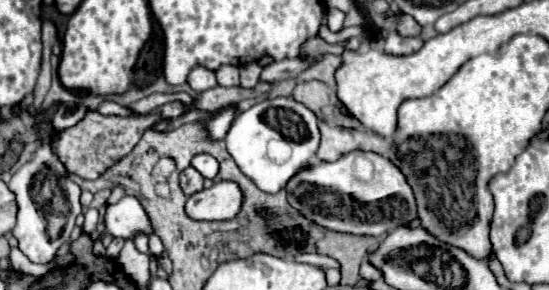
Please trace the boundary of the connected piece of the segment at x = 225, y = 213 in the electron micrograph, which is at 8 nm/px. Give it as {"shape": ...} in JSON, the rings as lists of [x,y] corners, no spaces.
{"shape":[[[216,182],[208,190],[192,194],[186,214],[194,220],[230,220],[242,208],[242,190],[236,182]]]}

